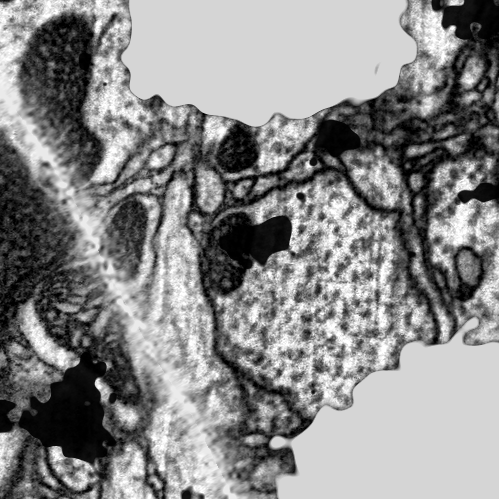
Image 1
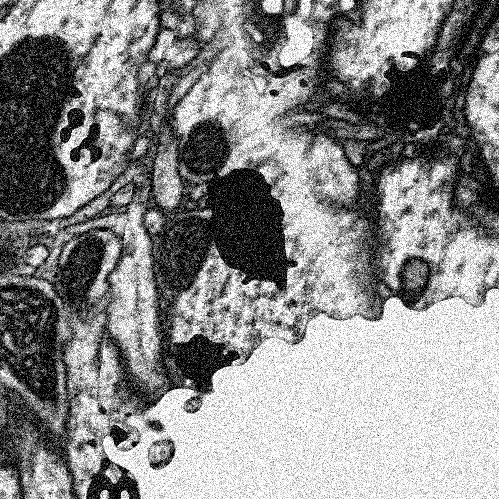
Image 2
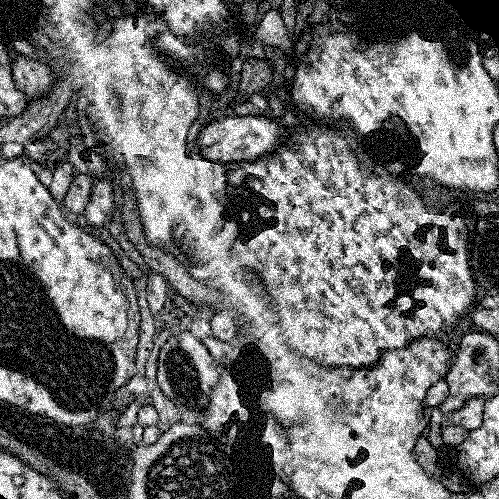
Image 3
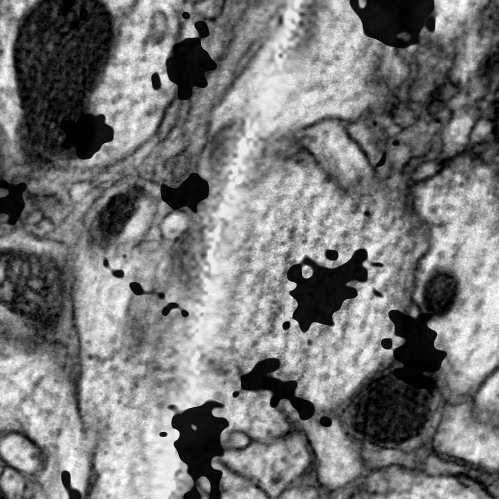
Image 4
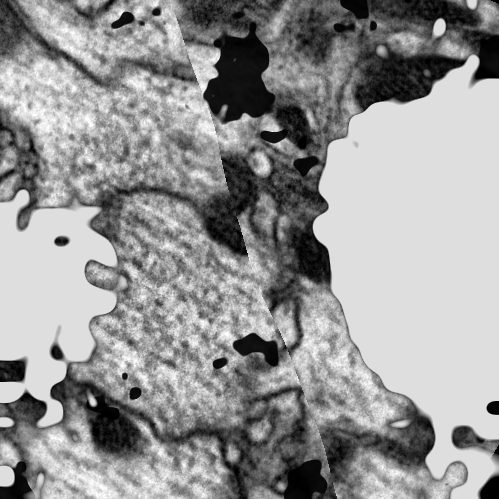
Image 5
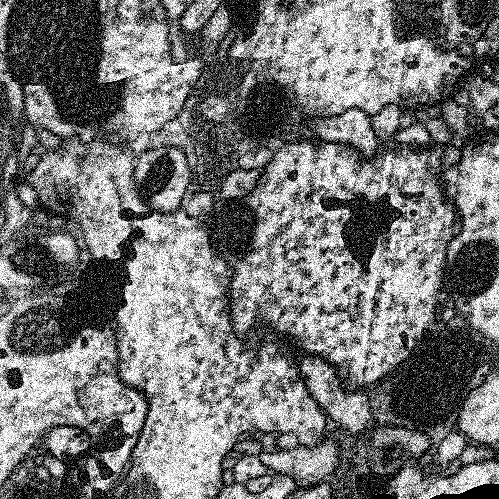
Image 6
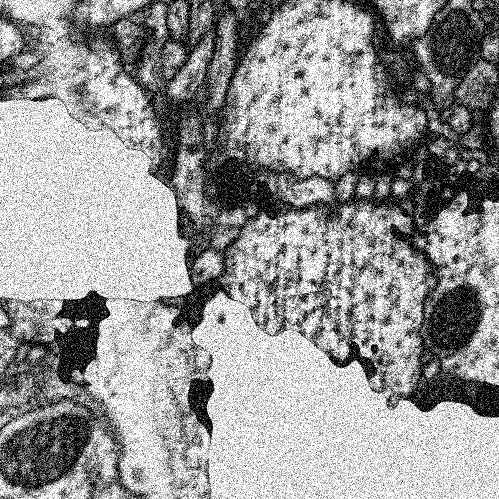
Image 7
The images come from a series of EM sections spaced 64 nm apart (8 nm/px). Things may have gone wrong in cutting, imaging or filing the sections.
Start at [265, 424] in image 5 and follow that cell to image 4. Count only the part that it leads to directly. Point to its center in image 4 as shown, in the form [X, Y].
[400, 158]

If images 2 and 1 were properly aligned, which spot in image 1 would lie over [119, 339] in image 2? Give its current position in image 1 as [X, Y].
[169, 342]

